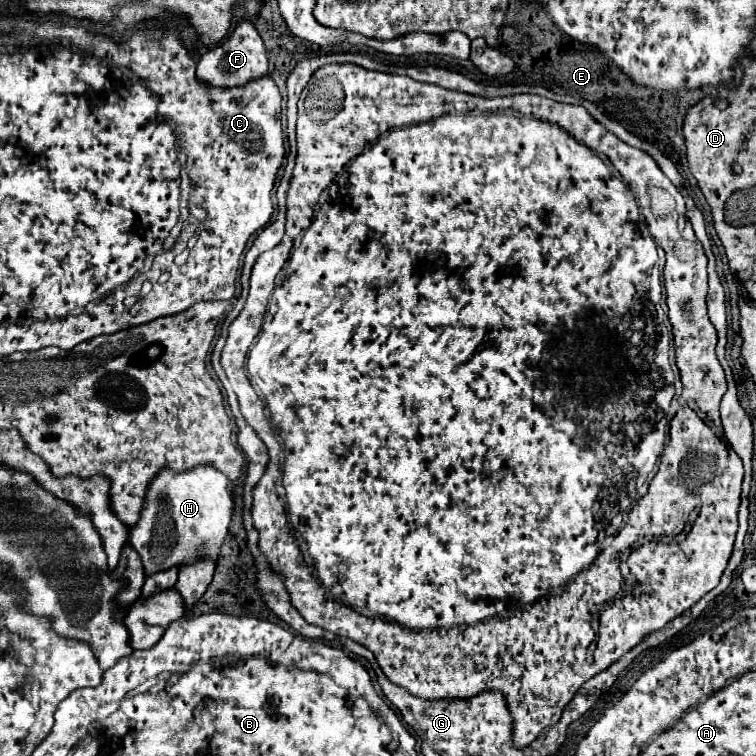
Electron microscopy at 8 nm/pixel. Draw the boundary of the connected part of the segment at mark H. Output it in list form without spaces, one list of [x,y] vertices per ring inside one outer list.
[[[198,465],[182,473],[162,469],[156,475],[150,483],[142,517],[130,533],[130,545],[136,549],[146,577],[170,567],[196,563],[200,559],[218,561],[232,517],[232,497],[226,487],[226,475],[208,465]]]

